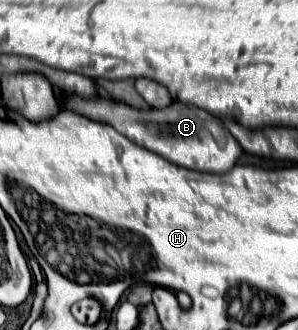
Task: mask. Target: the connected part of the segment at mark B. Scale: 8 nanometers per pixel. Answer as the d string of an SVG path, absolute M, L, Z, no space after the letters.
M63 93L63 107L65 111L75 111L83 117L91 117L91 121L99 121L105 125L111 125L115 131L125 135L129 141L135 145L141 145L163 159L187 167L193 171L203 171L203 173L227 173L231 167L235 167L237 159L241 157L243 149L231 137L231 133L225 129L225 125L213 117L211 113L173 101L169 107L163 109L139 109L131 107L123 101L115 99L105 99L105 97L91 97L91 101L83 101L83 97L71 97L71 93Z

